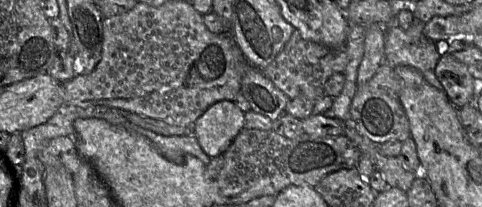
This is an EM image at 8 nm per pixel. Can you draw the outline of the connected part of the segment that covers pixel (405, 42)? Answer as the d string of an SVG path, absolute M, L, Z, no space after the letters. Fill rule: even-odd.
M414 18L407 30L385 28L384 63L392 67L407 66L418 70L433 87L443 92L435 68L440 58L435 42L424 35L425 23Z

